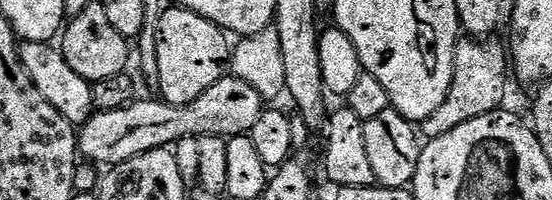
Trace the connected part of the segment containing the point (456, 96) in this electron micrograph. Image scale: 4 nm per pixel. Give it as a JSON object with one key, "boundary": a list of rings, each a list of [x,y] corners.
{"boundary":[[[462,38],[454,48],[454,69],[452,70],[452,86],[448,90],[448,98],[440,102],[434,113],[428,114],[426,120],[421,121],[420,132],[426,140],[435,140],[456,126],[464,126],[464,122],[472,122],[472,118],[480,118],[480,114],[499,111],[506,100],[506,76],[508,80],[508,52],[505,47],[497,44],[494,38]]]}

